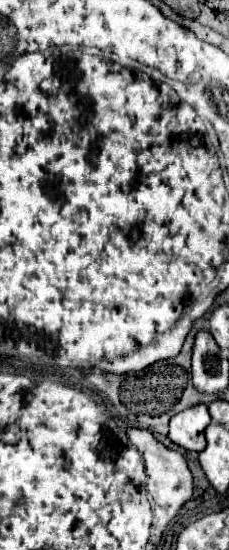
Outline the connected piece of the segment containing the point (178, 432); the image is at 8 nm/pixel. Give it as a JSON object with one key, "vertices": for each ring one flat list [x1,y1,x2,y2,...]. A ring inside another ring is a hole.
{"vertices":[[205,404,191,406,169,422,169,438,185,450,201,452,205,448,205,426,211,422,209,408]]}

